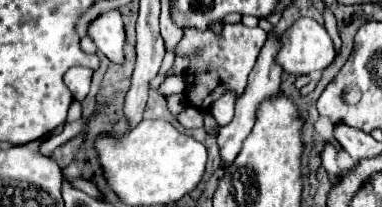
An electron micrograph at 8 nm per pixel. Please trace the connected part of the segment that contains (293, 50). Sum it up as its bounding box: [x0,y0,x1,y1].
[277,17,335,75]

